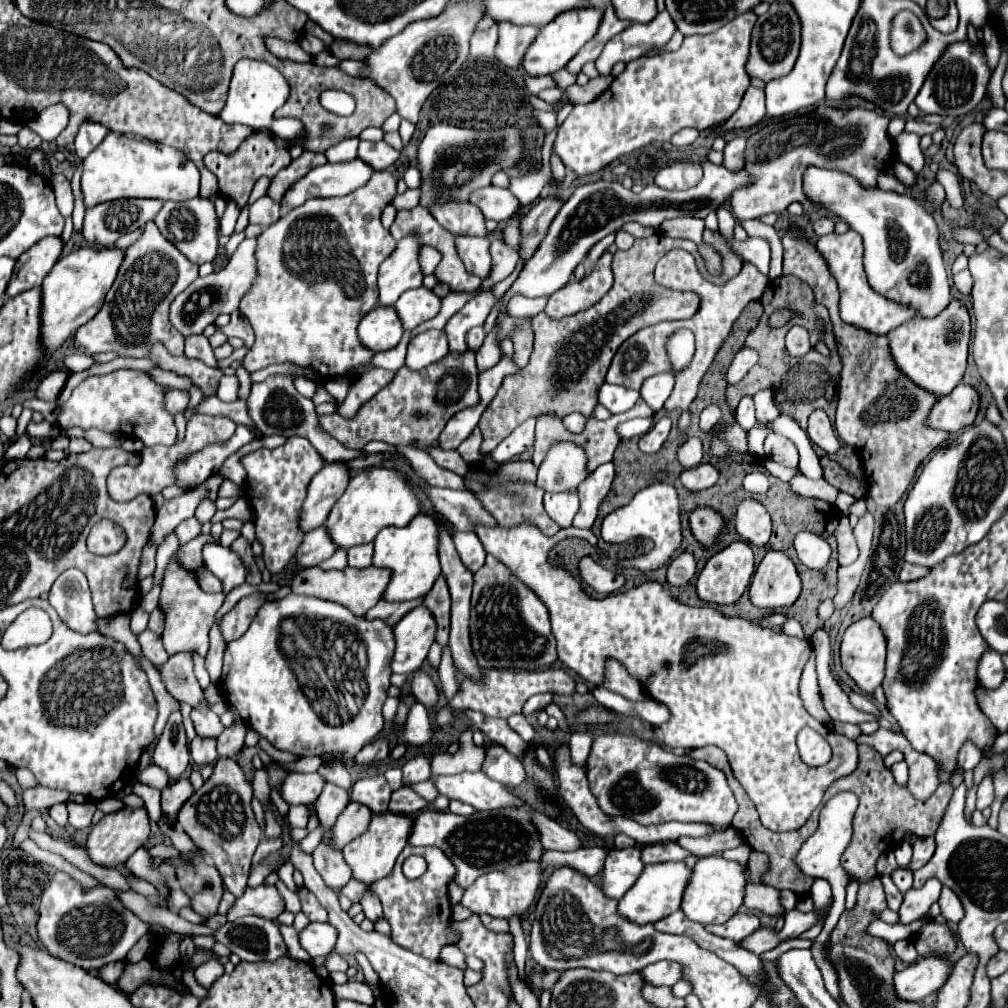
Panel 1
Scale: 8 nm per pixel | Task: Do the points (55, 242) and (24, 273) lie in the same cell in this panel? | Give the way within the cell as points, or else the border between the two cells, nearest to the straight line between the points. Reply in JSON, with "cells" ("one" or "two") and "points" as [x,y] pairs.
{"cells":"one","points":[[24,271]]}

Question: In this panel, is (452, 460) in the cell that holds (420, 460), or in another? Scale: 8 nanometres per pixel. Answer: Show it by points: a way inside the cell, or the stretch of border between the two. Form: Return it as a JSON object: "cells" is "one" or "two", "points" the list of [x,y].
{"cells":"two","points":[[428,450],[437,465],[449,469],[449,471],[454,471],[463,478]]}

